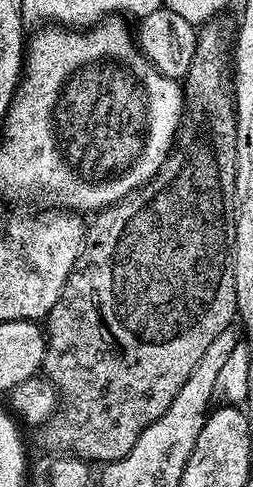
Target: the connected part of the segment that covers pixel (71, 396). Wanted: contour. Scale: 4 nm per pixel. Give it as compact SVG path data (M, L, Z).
M227 16L210 18L197 30L197 48L193 52L193 60L189 64L183 88L183 120L179 124L179 132L175 136L175 144L171 153L161 164L161 168L144 186L132 194L125 195L120 202L115 202L106 210L98 211L92 222L86 223L83 231L83 247L73 264L73 272L69 272L69 280L65 280L65 288L61 288L61 296L57 304L47 313L45 333L47 335L47 351L43 357L42 373L55 386L59 395L59 405L51 413L51 418L43 426L38 427L39 442L44 451L51 454L74 454L76 458L88 463L106 464L116 462L125 456L137 444L137 436L153 424L161 416L165 416L165 408L173 404L173 396L181 392L185 380L189 380L189 372L197 368L197 360L205 356L205 348L220 334L224 328L236 321L237 292L233 284L233 244L235 243L235 209L233 208L233 180L235 179L235 161L237 160L237 120L235 119L235 99L229 85L229 43L233 38L233 22Z

